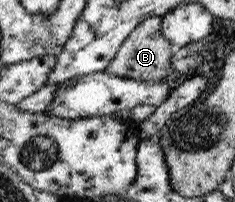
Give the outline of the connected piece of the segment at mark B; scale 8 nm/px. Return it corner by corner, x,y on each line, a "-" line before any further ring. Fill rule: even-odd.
155,16
146,19
125,41
118,55
111,61
106,70
110,75
121,78
134,78
135,80
174,80
178,82
182,78
182,72
178,71
172,63
174,57
173,43
165,35
164,17

